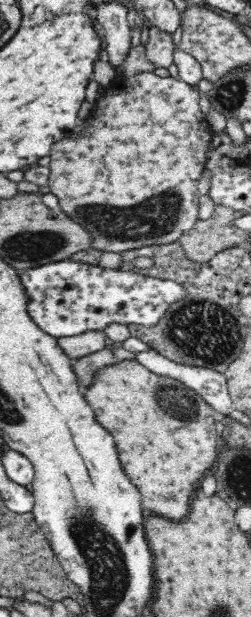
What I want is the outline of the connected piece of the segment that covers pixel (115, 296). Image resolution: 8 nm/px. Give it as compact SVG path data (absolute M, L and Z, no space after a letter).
M69 260L27 268L19 273L19 279L27 293L29 316L56 339L88 330L105 331L111 323L153 326L165 316L170 304L186 297L185 287L174 280Z

